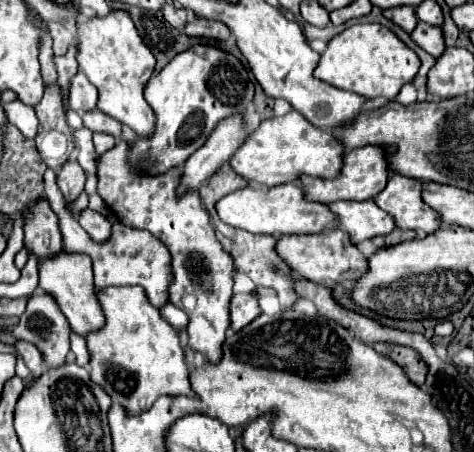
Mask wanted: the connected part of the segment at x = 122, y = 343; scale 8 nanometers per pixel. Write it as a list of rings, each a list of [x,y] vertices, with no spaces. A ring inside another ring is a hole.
[[[142,287],[94,289],[106,317],[102,329],[86,335],[90,351],[90,379],[100,385],[112,401],[126,405],[130,413],[142,413],[160,395],[190,395],[184,351],[176,329],[150,305]]]

